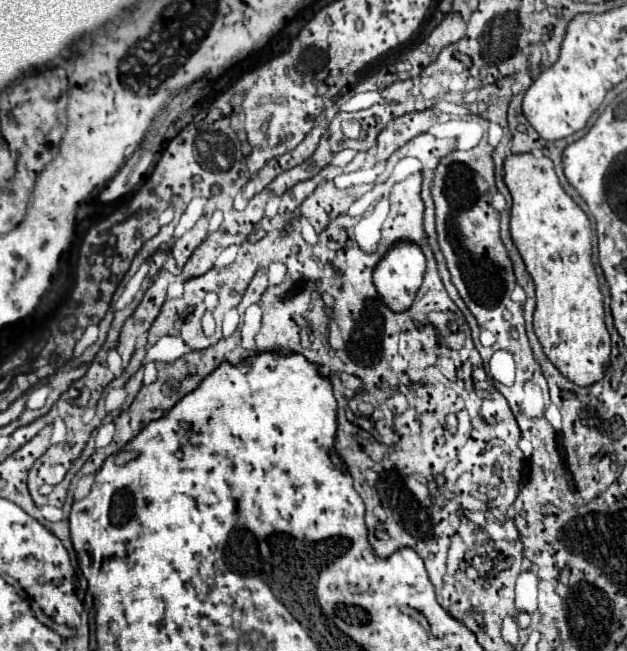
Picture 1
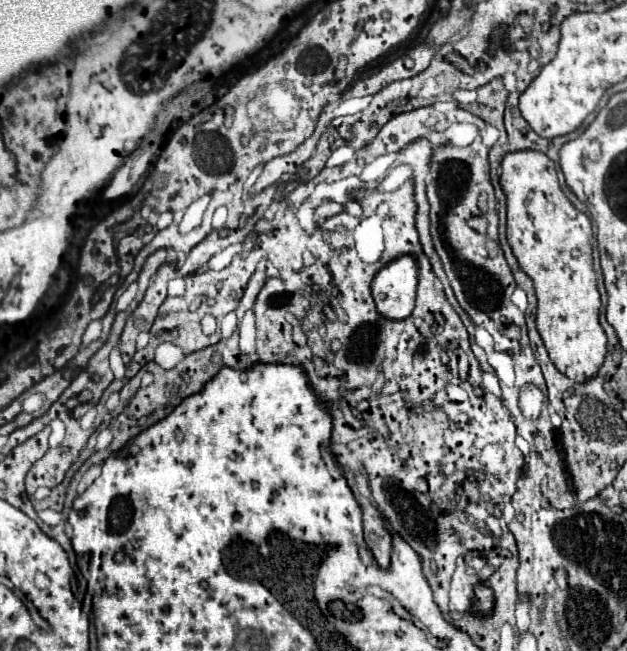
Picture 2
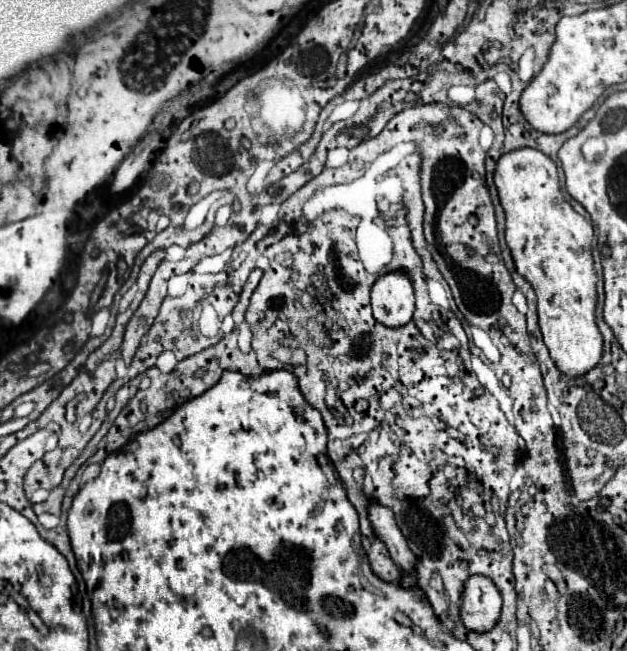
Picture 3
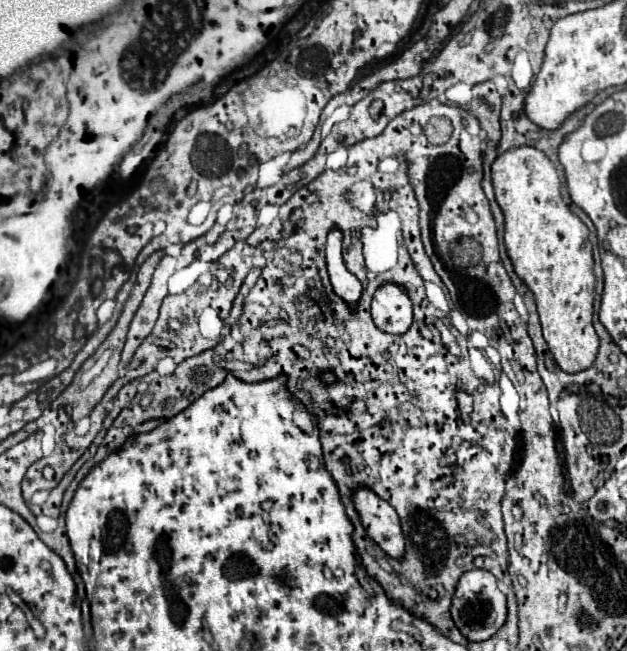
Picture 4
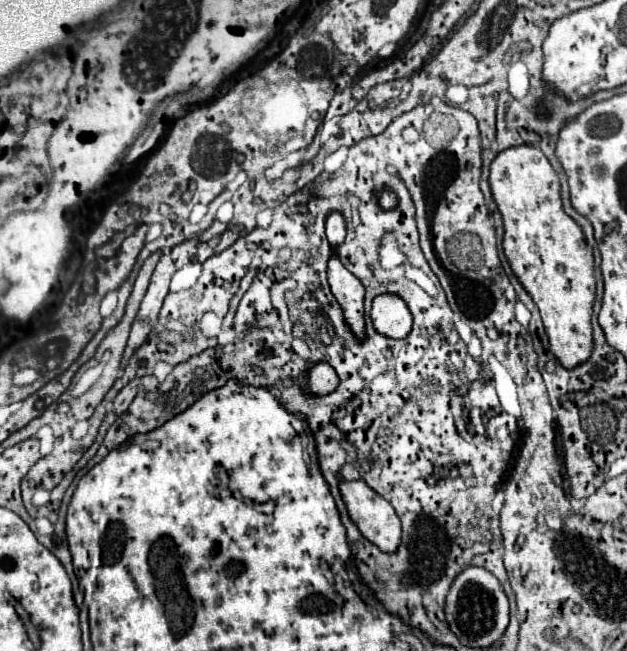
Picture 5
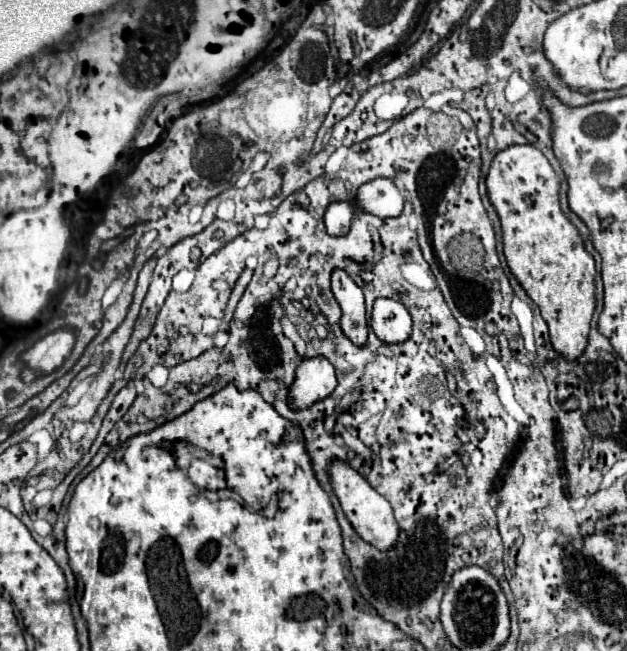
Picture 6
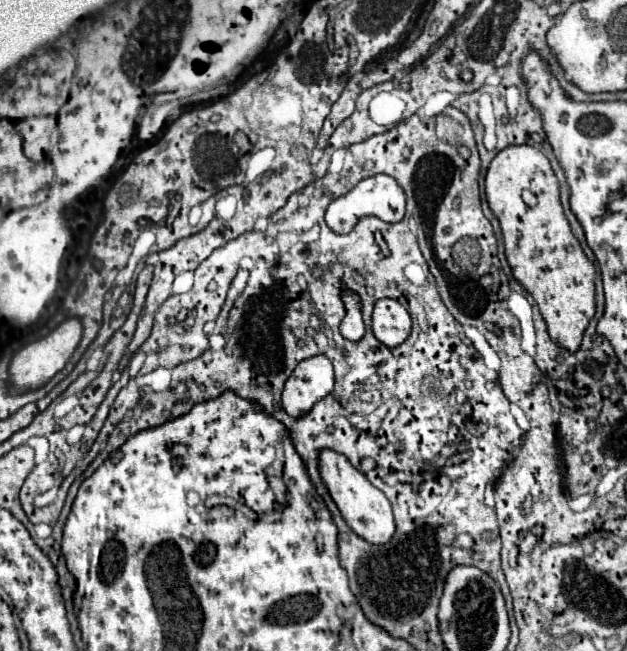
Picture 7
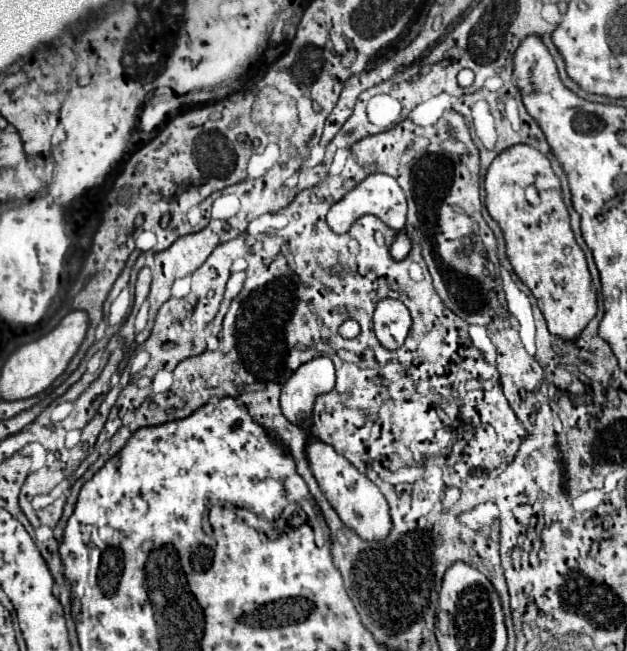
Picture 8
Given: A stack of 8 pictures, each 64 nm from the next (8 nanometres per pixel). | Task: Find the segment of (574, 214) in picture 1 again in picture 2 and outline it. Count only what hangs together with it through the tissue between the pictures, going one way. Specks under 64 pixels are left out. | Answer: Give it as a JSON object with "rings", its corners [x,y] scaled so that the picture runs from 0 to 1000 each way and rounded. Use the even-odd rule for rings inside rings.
{"rings":[[[852,230],[813,233],[801,246],[797,283],[810,304],[810,372],[829,412],[848,427],[858,473],[855,473],[855,504],[864,516],[871,541],[884,562],[915,587],[938,587],[947,581],[967,550],[967,513],[957,501],[957,452],[951,442],[951,418],[944,412],[944,344],[941,335],[919,323],[915,313],[900,301],[890,283],[887,255],[874,240]]]}

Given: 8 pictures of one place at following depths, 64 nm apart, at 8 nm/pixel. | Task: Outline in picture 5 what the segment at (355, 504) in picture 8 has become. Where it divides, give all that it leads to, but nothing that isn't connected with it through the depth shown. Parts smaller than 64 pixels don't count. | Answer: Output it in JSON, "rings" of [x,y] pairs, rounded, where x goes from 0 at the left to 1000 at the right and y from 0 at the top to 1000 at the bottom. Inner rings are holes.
{"rings":[[[545,737],[542,756],[545,756],[545,765],[552,771],[555,790],[568,802],[568,808],[574,811],[577,823],[587,826],[593,836],[600,836],[606,845],[619,845],[622,851],[628,851],[638,839],[641,813],[638,796],[632,793],[625,774],[619,768],[612,768],[606,759],[600,759],[581,737],[568,737],[568,740],[549,740]]]}

